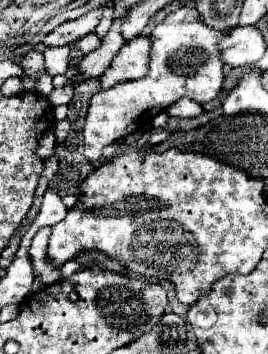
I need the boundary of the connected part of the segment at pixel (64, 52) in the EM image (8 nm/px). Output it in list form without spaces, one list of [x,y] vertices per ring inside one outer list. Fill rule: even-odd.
[[[70,45],[66,47],[48,47],[42,55],[44,55],[44,69],[48,75],[62,75],[68,69],[68,61],[70,61]]]

